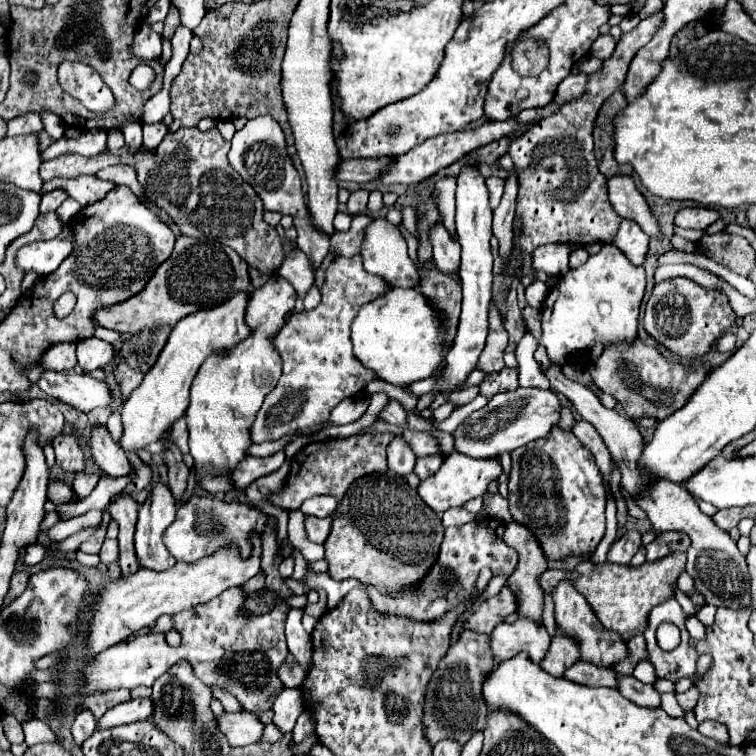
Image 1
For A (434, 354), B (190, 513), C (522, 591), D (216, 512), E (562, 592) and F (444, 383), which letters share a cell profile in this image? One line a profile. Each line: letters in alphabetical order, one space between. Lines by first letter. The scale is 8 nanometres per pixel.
A
B D
C
E
F

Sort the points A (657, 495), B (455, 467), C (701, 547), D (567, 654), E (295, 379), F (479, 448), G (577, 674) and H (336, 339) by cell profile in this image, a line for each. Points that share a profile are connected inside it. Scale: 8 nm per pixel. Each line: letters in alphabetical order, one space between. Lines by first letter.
A C
B
D
E H
F
G

